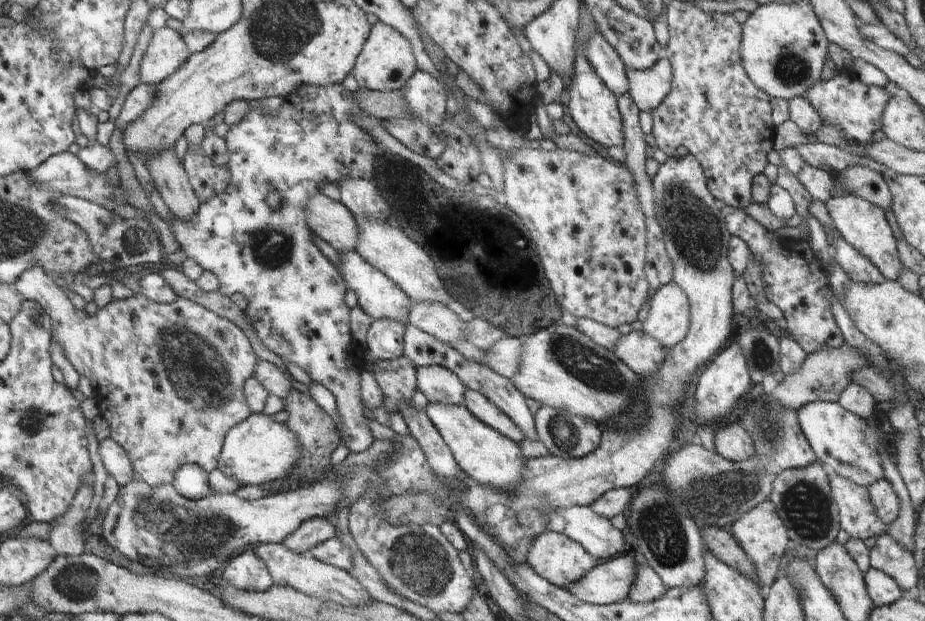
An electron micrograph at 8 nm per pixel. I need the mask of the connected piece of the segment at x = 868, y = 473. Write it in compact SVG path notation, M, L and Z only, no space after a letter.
M838 401L811 402L800 407L797 413L802 432L818 461L827 464L842 478L861 487L884 479L882 455L878 451L880 439L866 419L846 410Z

